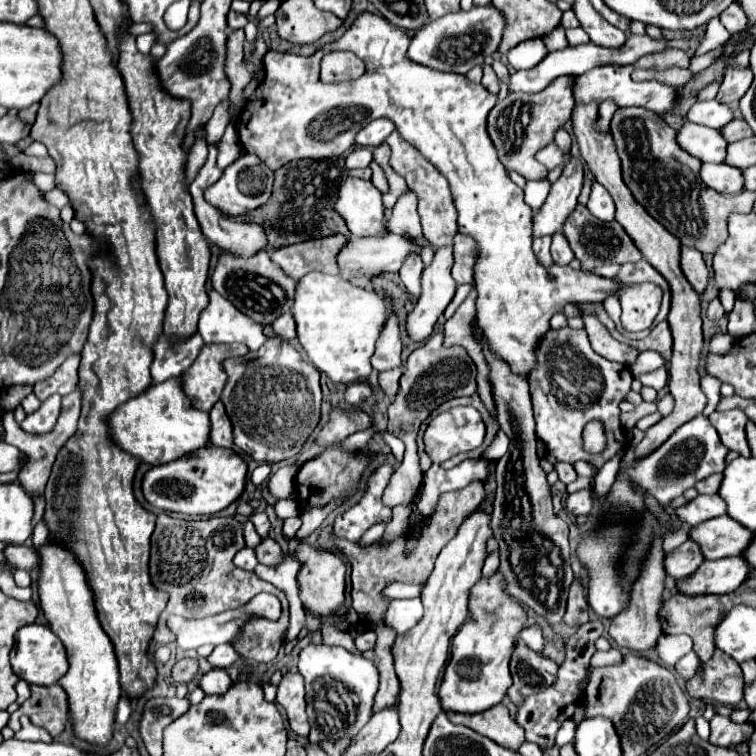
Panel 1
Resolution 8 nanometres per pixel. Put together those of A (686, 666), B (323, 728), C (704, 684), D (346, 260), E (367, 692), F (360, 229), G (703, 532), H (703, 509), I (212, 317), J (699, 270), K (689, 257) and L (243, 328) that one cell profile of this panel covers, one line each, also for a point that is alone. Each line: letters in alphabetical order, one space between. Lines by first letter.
A
B E
C
D
F
G
H
I L
J K

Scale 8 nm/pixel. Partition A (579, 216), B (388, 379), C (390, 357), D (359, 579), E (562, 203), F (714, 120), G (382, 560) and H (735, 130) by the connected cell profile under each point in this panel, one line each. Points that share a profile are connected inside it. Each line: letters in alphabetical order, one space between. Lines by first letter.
A
B
C
D G
E
F
H

